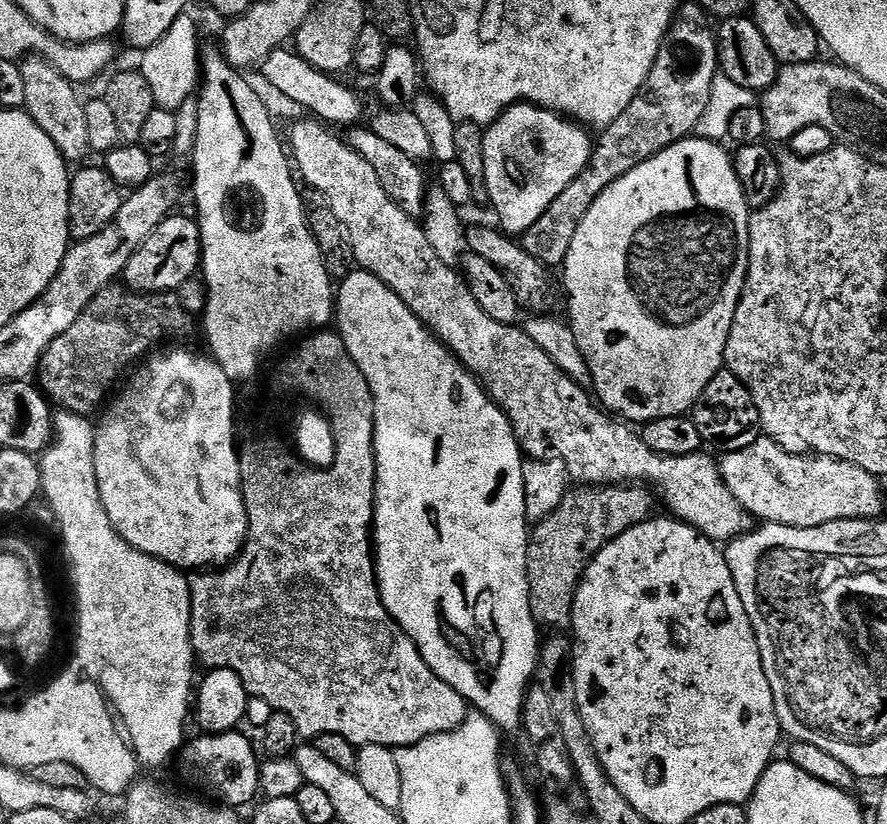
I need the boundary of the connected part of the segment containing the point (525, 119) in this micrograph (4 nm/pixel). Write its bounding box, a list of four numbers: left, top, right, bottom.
[483,106,594,234]

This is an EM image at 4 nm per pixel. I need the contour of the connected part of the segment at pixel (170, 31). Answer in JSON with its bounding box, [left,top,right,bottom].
[142,14,202,110]

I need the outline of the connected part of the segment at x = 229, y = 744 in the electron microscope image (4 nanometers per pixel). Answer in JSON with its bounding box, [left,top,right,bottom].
[178,730,261,806]

